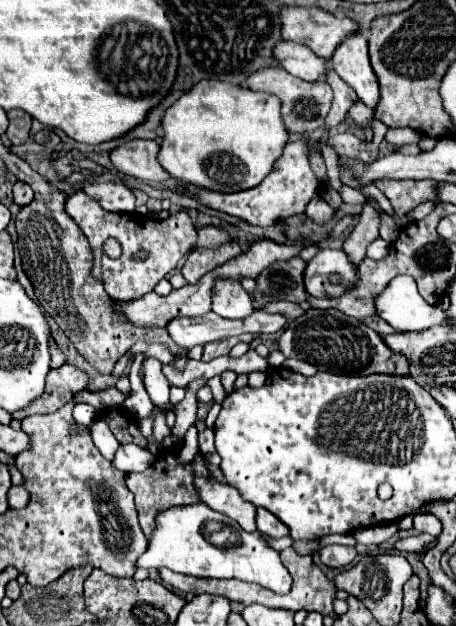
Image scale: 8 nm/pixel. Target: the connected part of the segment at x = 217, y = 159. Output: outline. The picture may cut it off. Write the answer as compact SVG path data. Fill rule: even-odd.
M200 81L188 93L184 93L172 107L168 107L162 117L162 145L158 151L160 165L174 179L184 183L196 183L196 187L204 187L208 191L242 191L256 187L272 169L274 161L282 155L288 133L282 125L280 117L280 99L268 93L256 93L238 85L230 85L224 81Z

